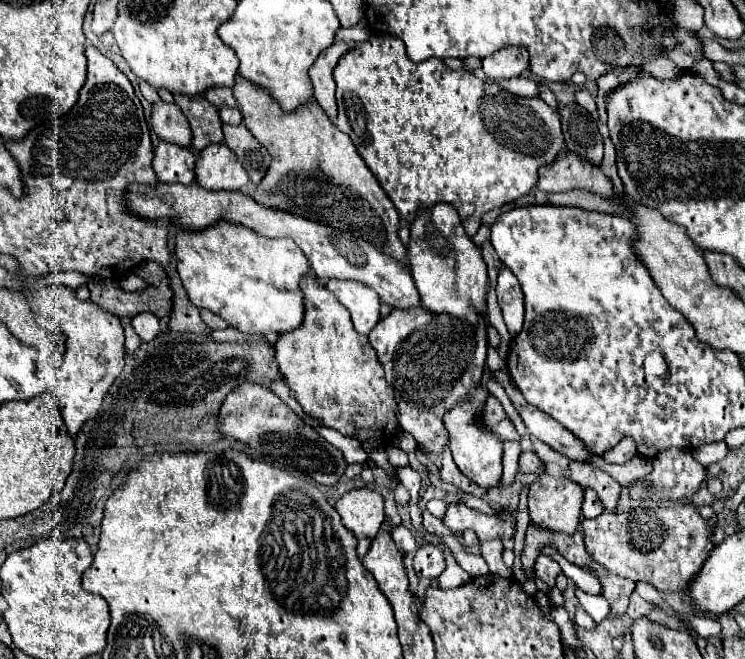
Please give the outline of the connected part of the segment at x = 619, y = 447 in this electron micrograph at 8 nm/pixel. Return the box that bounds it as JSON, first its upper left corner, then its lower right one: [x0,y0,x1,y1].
[603,437,637,463]

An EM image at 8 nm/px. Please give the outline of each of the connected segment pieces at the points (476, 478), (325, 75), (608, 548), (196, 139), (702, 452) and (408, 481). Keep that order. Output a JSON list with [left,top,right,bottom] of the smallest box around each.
[[445,387,503,489],[309,41,353,121],[581,505,713,593],[175,95,223,151],[693,443,729,467],[397,467,421,499]]

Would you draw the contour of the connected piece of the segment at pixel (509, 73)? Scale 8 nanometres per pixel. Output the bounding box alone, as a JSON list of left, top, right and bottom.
[483,47,529,79]

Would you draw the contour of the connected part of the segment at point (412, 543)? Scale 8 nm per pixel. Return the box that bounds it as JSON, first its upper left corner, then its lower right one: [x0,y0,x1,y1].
[393,525,417,553]

